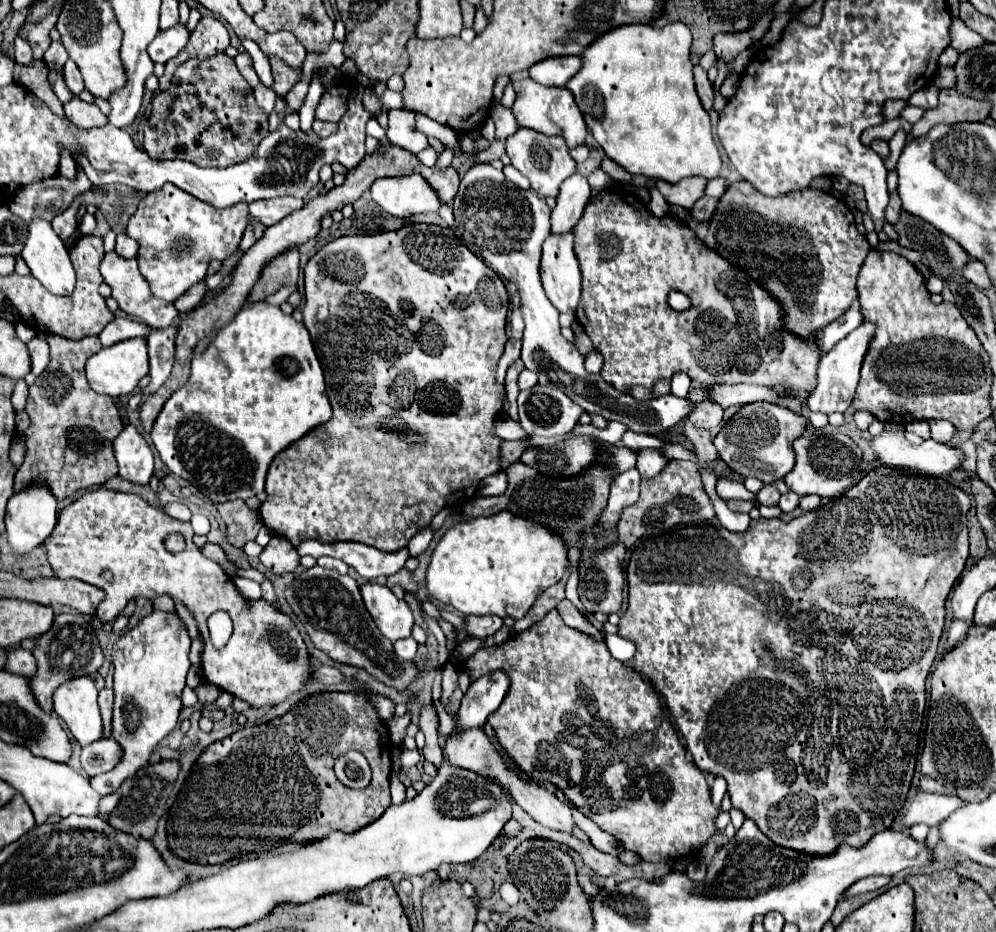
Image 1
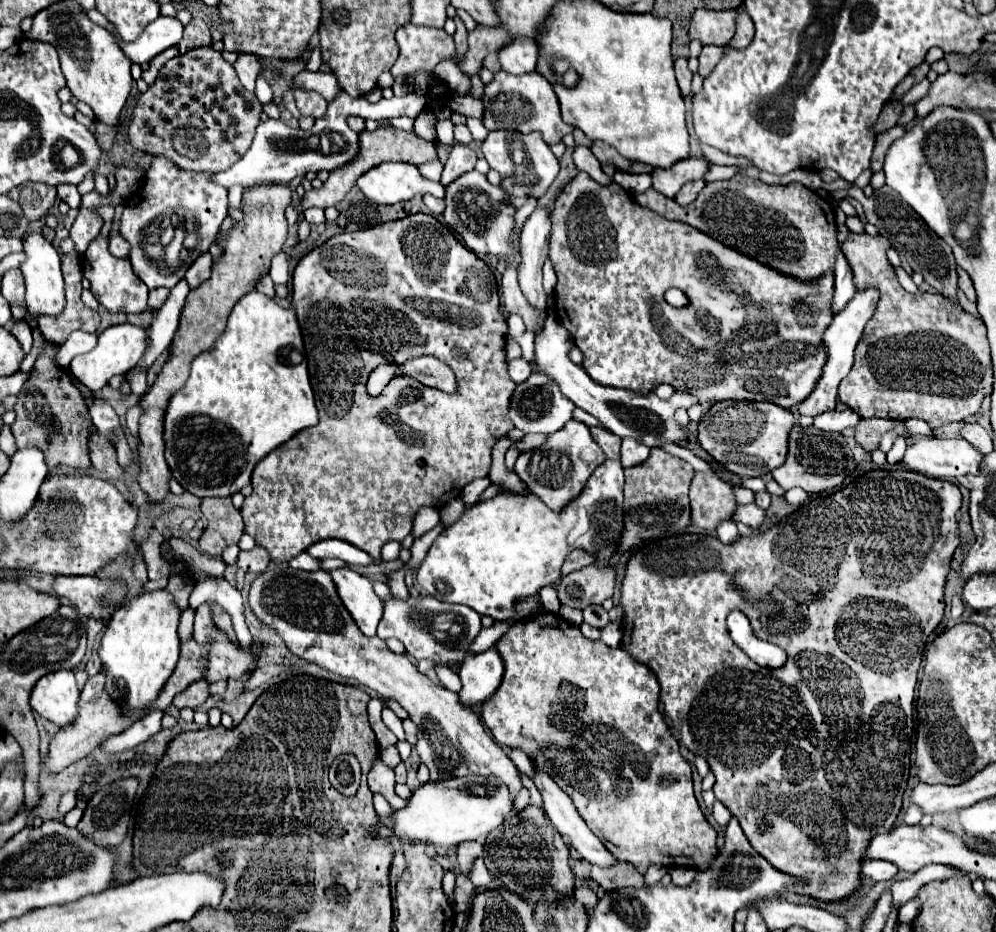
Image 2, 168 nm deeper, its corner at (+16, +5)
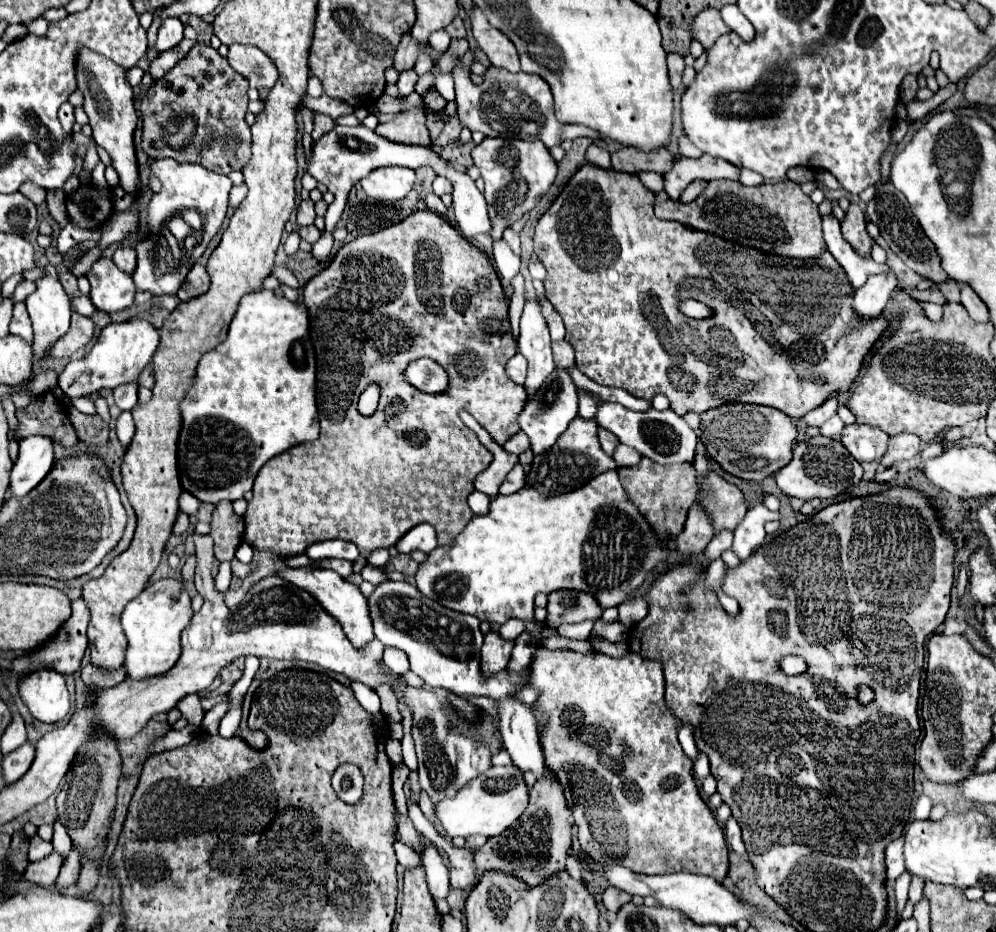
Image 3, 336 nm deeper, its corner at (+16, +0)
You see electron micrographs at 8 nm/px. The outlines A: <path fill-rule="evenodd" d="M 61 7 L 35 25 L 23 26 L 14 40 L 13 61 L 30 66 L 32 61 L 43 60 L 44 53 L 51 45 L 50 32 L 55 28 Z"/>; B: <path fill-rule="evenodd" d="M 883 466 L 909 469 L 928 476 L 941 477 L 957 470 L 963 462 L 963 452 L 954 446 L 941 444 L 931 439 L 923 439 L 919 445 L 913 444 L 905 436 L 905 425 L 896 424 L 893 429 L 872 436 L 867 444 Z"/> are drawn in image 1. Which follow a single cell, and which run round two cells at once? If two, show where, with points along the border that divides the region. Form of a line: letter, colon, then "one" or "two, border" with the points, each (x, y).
A: two, border (19, 32), (27, 41), (35, 58)
B: one

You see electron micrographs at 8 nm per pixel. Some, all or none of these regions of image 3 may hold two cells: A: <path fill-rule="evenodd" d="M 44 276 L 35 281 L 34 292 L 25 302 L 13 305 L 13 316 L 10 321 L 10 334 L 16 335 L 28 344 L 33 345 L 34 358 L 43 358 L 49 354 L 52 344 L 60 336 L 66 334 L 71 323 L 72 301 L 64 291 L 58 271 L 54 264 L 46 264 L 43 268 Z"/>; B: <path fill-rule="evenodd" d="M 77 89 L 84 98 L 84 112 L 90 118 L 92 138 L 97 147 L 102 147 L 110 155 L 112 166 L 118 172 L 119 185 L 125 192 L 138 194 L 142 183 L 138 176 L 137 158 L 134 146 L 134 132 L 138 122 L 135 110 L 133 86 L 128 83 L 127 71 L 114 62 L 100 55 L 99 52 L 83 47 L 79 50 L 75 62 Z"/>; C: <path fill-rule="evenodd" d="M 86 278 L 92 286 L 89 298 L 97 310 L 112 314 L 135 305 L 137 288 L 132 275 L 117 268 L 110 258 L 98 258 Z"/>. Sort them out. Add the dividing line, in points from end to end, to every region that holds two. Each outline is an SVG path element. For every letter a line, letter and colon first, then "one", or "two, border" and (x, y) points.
A: two, border (25, 302), (28, 318), (32, 326), (33, 344)
B: one
C: one

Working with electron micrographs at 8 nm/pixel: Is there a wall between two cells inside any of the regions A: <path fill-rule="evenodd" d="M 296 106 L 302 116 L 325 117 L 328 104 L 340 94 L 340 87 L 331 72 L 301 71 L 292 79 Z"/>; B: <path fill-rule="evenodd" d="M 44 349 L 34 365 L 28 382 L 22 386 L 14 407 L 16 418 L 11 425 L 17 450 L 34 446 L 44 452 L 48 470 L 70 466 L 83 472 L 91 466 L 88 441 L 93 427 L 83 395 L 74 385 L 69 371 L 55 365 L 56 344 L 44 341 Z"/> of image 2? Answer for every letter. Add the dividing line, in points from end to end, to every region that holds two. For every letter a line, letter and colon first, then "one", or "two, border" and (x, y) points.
A: two, border (293, 87), (298, 86), (309, 91), (316, 91), (328, 103)
B: one

